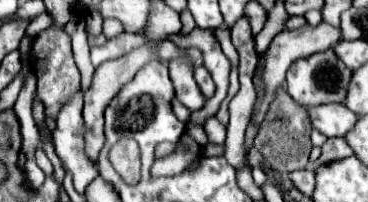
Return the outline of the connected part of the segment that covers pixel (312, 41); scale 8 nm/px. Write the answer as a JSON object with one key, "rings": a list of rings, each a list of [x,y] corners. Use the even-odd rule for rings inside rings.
{"rings":[[[320,22],[318,26],[304,24],[304,26],[298,28],[298,30],[286,30],[286,28],[284,28],[280,34],[276,34],[276,38],[272,40],[272,44],[270,44],[268,50],[266,50],[266,64],[264,64],[264,72],[262,72],[262,78],[264,78],[264,82],[266,82],[266,96],[264,96],[260,102],[254,104],[254,108],[256,108],[256,112],[254,112],[254,120],[256,120],[258,124],[262,122],[264,114],[268,112],[270,102],[274,100],[274,92],[276,92],[276,88],[284,82],[286,70],[290,68],[290,64],[292,64],[294,60],[298,60],[298,58],[306,58],[306,56],[312,56],[312,54],[316,54],[316,52],[324,52],[324,50],[332,48],[336,42],[340,42],[340,38],[342,38],[340,28],[332,28],[330,24],[324,24],[324,22]]]}

